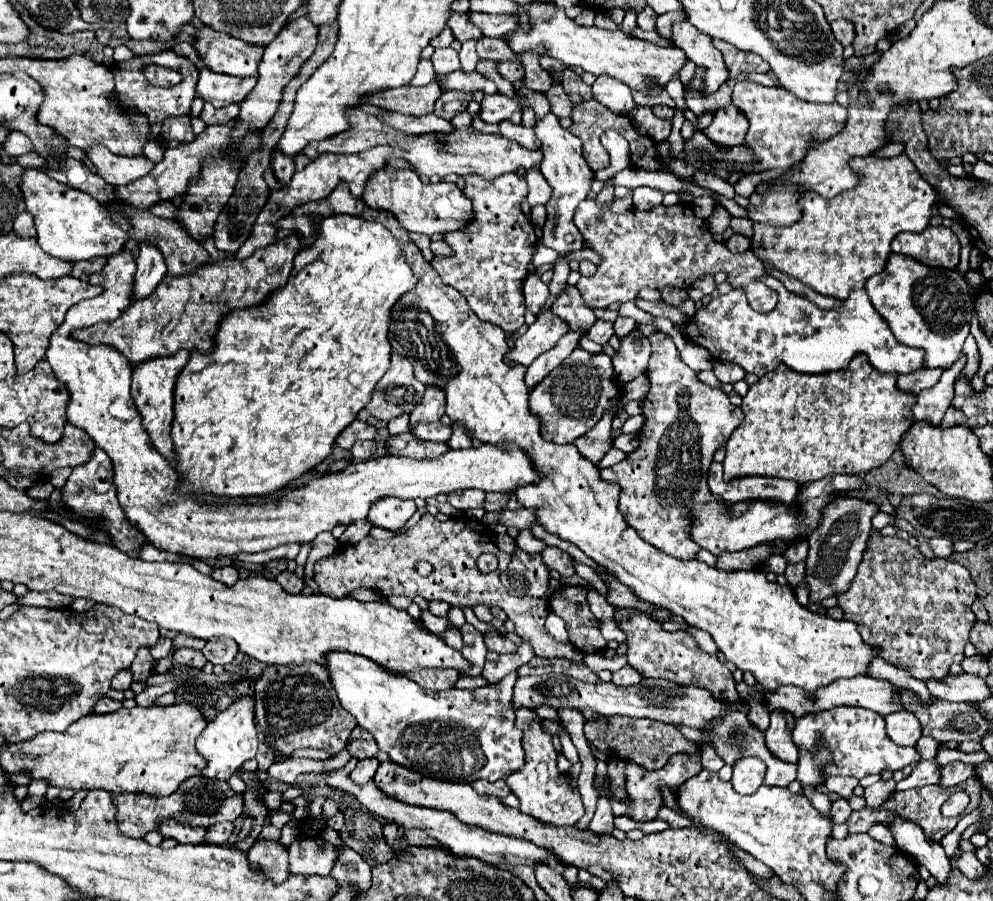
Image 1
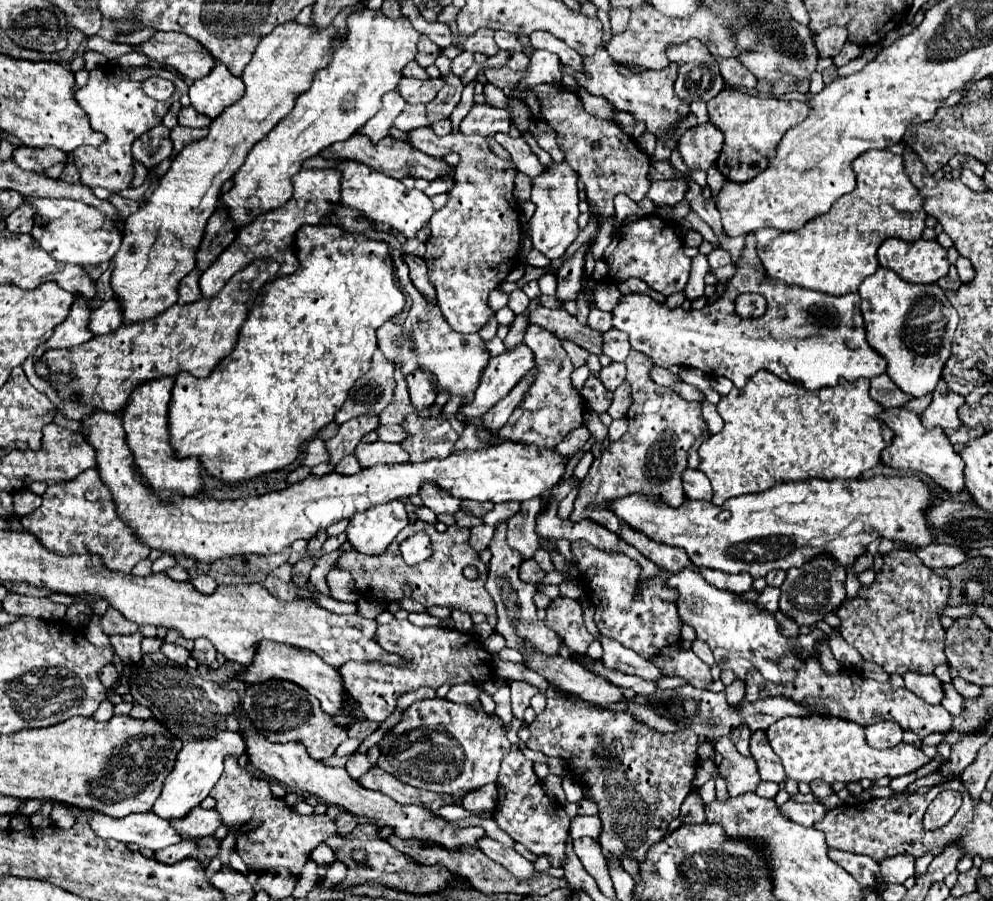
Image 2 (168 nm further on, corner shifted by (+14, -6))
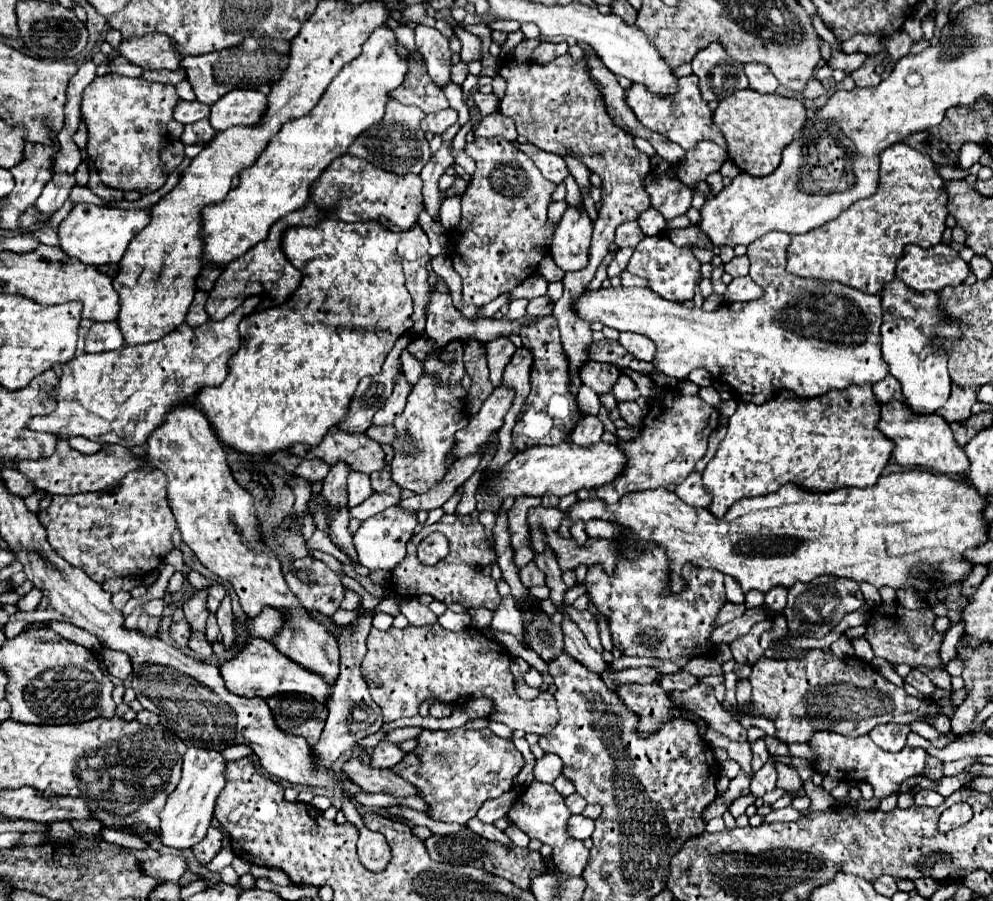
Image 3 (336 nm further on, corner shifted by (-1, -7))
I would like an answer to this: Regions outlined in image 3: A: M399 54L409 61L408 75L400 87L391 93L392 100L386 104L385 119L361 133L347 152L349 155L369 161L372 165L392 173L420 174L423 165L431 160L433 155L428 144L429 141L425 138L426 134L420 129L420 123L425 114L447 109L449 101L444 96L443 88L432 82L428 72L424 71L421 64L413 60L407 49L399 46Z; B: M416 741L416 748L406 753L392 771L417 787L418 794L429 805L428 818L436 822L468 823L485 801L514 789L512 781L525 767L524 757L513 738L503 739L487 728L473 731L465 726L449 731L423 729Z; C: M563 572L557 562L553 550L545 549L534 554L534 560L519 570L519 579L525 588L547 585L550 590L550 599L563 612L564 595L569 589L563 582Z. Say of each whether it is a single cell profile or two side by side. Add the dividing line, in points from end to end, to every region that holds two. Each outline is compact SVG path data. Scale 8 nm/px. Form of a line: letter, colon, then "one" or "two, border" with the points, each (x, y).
A: two, border (392, 100), (395, 98), (399, 102), (415, 105), (425, 113)
B: one
C: two, border (533, 561), (545, 575), (545, 583)

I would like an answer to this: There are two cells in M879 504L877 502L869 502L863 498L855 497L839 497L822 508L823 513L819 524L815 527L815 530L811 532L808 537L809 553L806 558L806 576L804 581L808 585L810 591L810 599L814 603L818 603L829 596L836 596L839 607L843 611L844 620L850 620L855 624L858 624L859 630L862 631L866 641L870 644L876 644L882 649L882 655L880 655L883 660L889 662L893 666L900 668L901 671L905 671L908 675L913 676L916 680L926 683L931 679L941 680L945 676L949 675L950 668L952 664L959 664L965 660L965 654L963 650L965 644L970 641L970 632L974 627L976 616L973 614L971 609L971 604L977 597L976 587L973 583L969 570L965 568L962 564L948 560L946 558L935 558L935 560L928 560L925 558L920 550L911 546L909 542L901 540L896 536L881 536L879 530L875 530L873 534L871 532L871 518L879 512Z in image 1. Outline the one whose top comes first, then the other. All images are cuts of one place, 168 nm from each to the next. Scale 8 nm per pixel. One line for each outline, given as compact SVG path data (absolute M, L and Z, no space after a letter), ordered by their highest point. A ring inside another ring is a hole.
M839 497L822 508L819 524L808 537L809 553L806 558L804 581L810 591L810 599L818 603L829 596L837 597L849 589L866 550L870 537L871 518L879 512L877 502L863 498Z
M879 530L870 534L866 550L849 589L837 594L837 602L844 620L858 624L866 641L882 649L883 660L905 671L916 680L926 683L949 675L952 664L965 660L963 650L970 641L970 632L976 616L971 604L977 597L969 570L962 564L946 558L928 560L920 550L896 536L881 536Z

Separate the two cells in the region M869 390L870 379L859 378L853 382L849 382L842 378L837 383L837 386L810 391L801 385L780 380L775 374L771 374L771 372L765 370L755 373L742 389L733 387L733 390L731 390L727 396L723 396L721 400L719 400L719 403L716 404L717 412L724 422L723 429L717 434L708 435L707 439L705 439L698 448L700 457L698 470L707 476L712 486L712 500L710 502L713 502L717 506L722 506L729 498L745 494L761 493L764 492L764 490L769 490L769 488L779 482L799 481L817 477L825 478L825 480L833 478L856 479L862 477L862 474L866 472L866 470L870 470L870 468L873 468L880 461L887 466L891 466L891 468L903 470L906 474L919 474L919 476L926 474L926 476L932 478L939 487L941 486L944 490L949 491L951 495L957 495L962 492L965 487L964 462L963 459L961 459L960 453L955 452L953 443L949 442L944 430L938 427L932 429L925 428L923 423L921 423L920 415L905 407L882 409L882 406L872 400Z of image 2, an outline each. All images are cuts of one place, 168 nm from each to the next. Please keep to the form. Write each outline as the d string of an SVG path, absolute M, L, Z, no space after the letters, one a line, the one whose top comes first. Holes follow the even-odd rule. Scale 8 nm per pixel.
M765 370L755 373L742 389L733 387L733 390L731 390L727 396L723 396L721 400L719 400L719 403L716 404L717 412L724 422L723 429L717 434L708 435L707 439L705 439L698 448L700 457L698 470L707 476L712 486L712 500L710 502L713 502L717 506L722 506L729 498L745 494L761 493L764 492L764 490L769 490L769 488L779 482L799 481L817 477L825 478L825 480L833 478L856 479L862 477L862 474L866 472L866 470L870 470L870 468L873 468L881 461L881 451L891 445L894 436L893 432L885 428L884 423L881 422L880 415L882 406L872 400L869 390L870 379L859 378L853 382L849 382L842 378L837 383L837 386L810 391L801 385L780 380L775 374L771 374L771 372Z
M905 407L882 409L880 420L885 428L893 432L893 441L881 451L881 461L887 466L903 470L906 474L926 474L951 495L964 490L964 462L955 452L942 428L927 429L921 423L920 415Z

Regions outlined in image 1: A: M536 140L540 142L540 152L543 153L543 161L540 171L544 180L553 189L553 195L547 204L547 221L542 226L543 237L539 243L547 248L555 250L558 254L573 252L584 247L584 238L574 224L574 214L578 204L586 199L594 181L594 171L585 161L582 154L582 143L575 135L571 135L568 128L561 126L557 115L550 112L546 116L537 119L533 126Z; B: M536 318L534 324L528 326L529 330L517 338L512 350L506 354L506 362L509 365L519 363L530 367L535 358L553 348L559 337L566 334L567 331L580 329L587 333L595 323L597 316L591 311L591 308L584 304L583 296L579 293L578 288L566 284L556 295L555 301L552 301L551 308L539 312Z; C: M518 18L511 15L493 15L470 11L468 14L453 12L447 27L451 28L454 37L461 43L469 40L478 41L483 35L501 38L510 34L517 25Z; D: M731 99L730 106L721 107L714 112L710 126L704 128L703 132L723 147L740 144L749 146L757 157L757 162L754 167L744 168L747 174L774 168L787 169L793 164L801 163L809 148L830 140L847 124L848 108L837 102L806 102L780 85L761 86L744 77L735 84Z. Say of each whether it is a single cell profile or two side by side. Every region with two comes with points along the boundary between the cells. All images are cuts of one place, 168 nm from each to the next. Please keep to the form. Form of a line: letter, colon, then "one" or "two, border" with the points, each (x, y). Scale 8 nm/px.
A: one
B: two, border (550, 310), (562, 318), (570, 329)
C: two, border (468, 14), (467, 19), (484, 34)
D: two, border (732, 102), (744, 114), (749, 124), (744, 135), (744, 143)

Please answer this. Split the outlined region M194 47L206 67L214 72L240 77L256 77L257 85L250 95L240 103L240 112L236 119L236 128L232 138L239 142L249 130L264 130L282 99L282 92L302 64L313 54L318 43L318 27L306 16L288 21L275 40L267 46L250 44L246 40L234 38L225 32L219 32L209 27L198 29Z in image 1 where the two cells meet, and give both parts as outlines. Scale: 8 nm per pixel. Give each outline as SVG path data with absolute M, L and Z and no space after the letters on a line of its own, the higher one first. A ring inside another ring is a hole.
M306 16L296 20L288 21L281 29L275 40L267 44L259 62L257 85L253 87L250 95L246 96L240 103L240 112L236 119L236 128L232 138L239 142L242 136L249 130L264 130L282 99L282 92L296 73L299 72L302 64L313 54L318 43L318 27L311 23Z
M209 27L198 29L194 47L206 67L240 77L258 77L264 46L250 44Z

